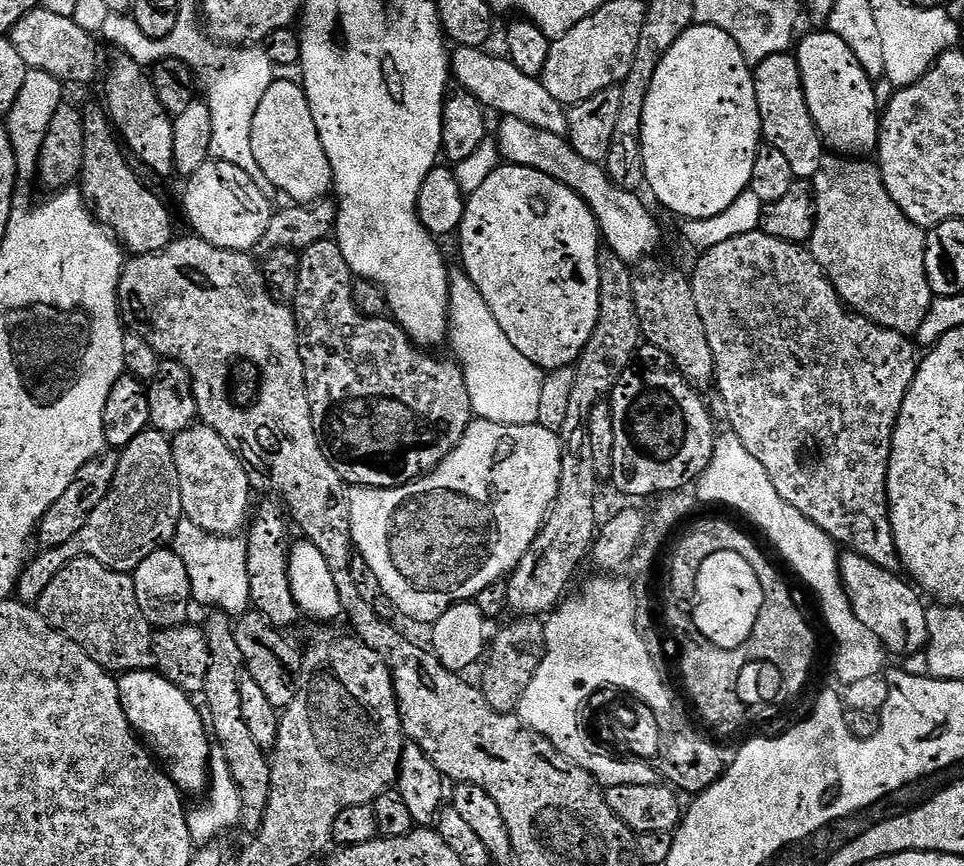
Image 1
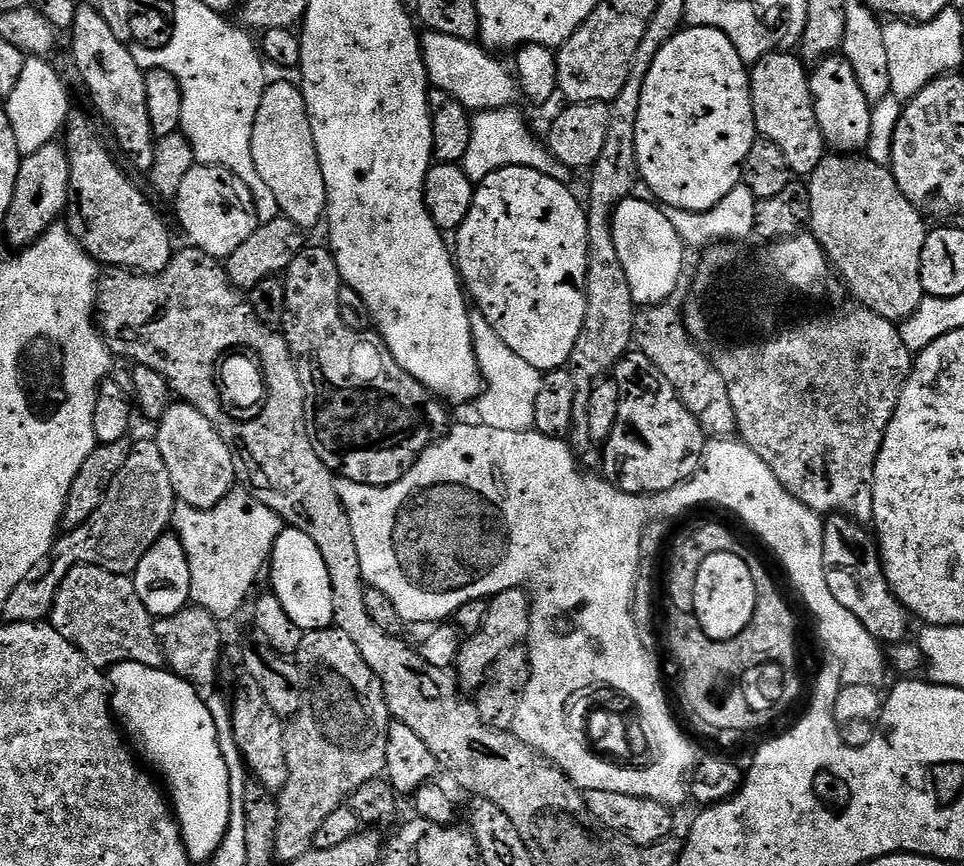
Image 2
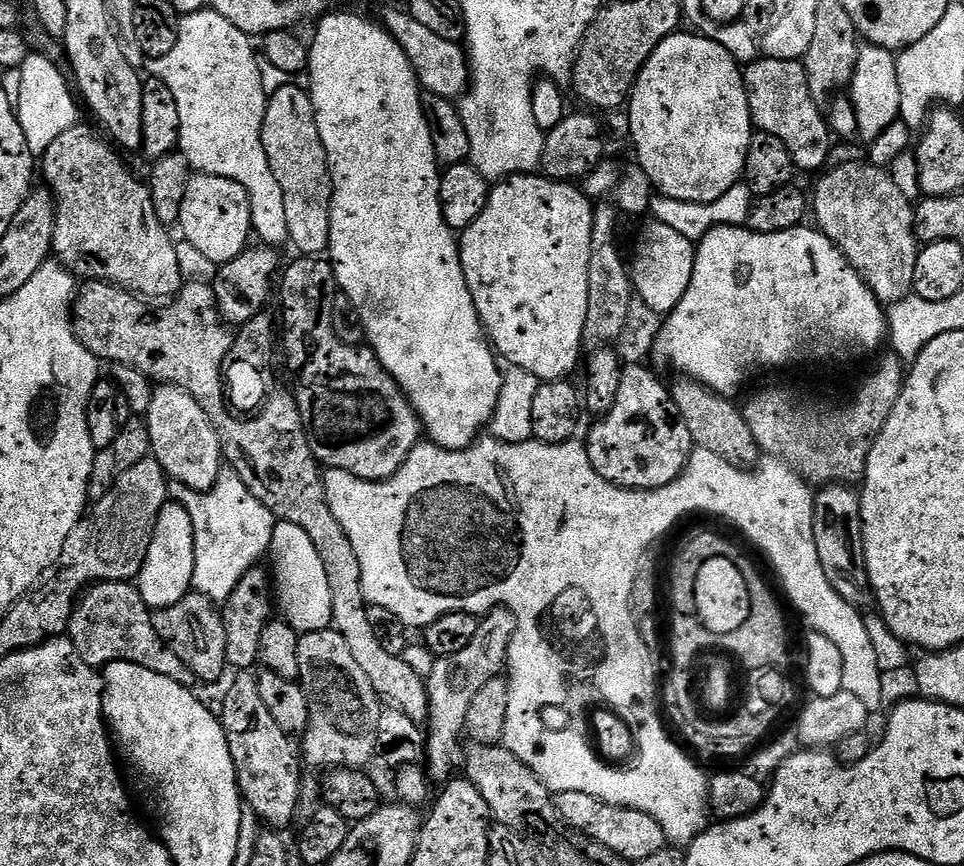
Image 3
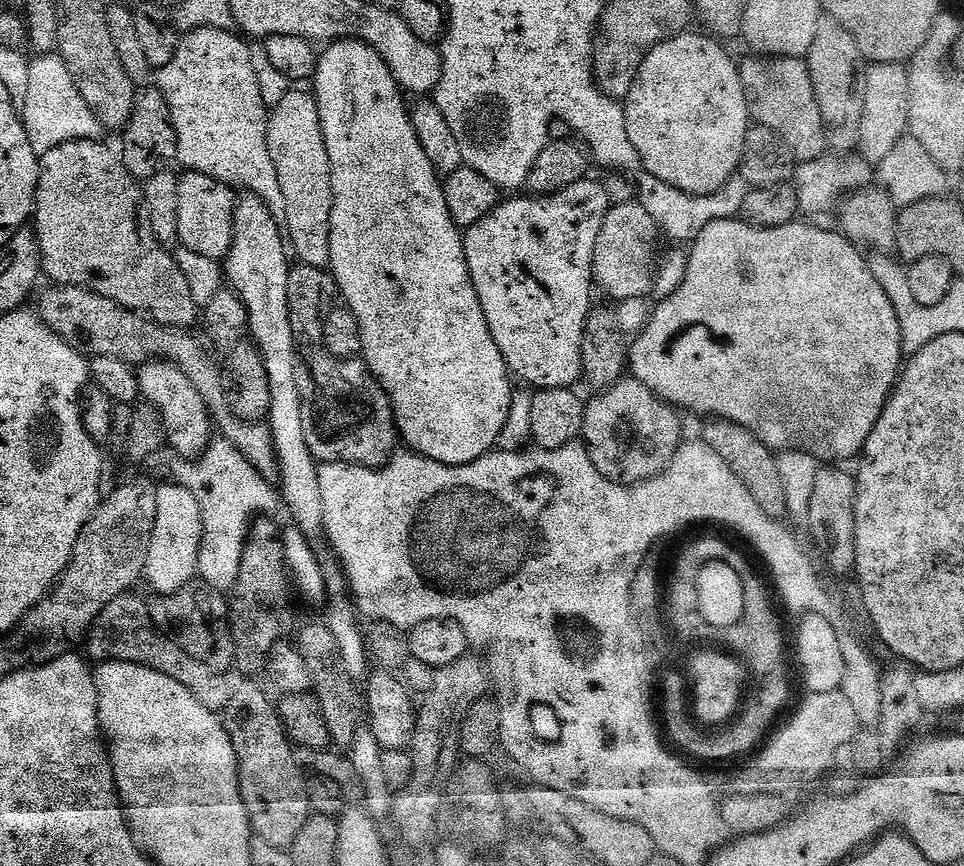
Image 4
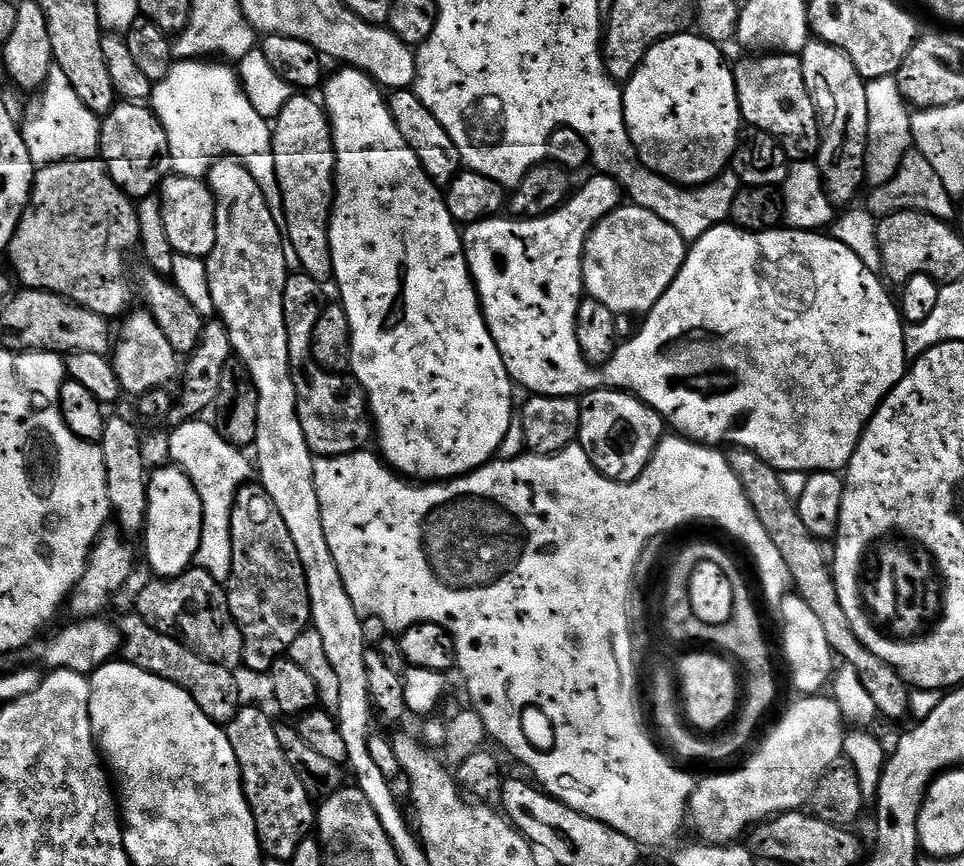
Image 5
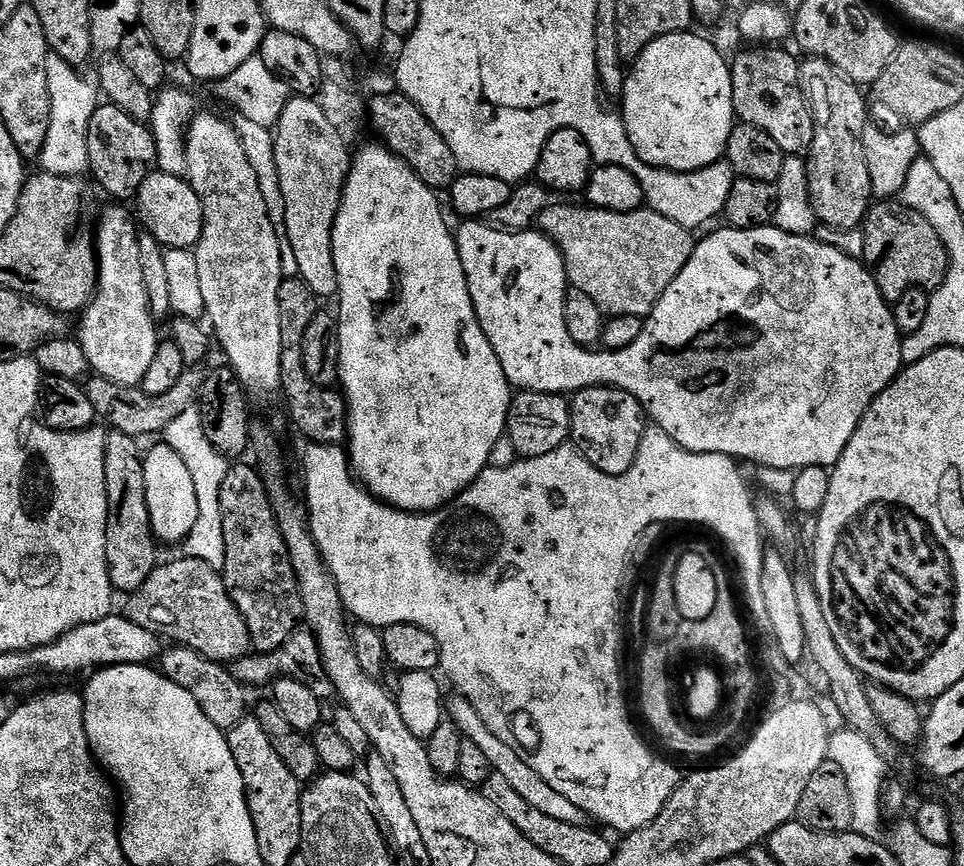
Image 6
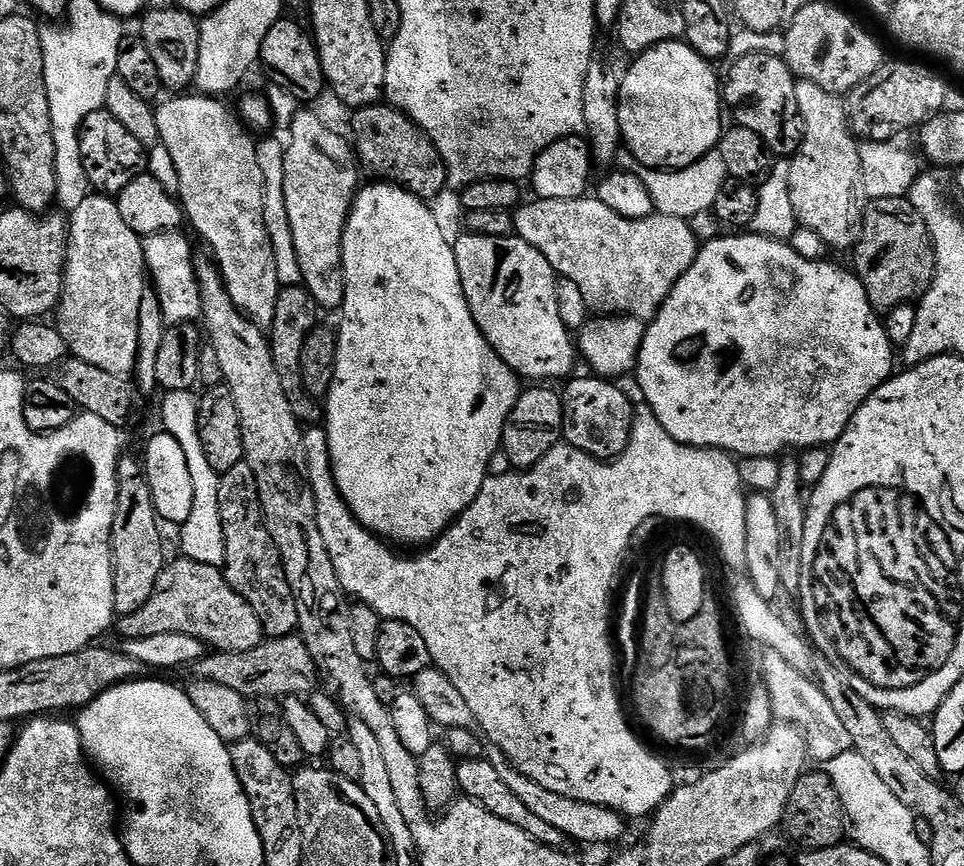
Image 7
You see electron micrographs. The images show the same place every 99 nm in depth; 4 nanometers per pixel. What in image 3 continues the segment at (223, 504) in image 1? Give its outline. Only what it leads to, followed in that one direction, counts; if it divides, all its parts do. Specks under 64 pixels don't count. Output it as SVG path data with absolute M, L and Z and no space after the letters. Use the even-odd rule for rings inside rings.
M160 384L150 398L146 423L152 443L151 455L160 463L169 481L182 482L182 486L190 486L190 490L209 492L214 482L218 482L222 471L222 449L220 435L214 430L210 418L206 418L206 410L202 410L202 406L198 406L198 402L194 402L186 390L175 388L172 384Z

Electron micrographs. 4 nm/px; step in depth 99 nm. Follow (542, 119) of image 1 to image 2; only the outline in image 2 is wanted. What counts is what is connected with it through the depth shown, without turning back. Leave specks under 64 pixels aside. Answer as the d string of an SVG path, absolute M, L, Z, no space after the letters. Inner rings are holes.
M425 31L422 36L424 49L424 65L428 70L428 82L433 89L445 92L445 97L459 102L463 108L473 113L504 110L518 99L517 78L511 71L508 72L495 60L491 51L485 50L479 43L463 40L462 38L450 38L450 34L438 34L437 32Z

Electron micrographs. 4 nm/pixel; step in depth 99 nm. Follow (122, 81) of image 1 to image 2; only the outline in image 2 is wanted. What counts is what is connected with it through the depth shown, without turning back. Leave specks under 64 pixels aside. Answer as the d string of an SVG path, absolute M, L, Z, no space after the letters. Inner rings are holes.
M81 3L77 7L70 35L72 35L72 56L76 59L76 68L80 71L89 94L92 95L93 106L100 111L99 119L101 121L104 119L112 127L121 150L132 159L133 166L144 174L151 173L158 137L150 124L150 110L146 102L145 69L138 66L133 49L128 49L129 45L125 41L114 38L114 30L110 30L106 18L102 18L102 14L93 5L91 8L90 5Z

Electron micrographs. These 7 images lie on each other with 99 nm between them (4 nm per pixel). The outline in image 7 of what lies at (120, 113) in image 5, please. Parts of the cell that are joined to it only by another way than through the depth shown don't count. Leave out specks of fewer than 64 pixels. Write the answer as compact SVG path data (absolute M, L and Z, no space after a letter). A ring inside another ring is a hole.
M106 110L90 114L86 122L80 127L80 150L82 152L82 166L86 170L89 185L97 193L119 196L134 178L145 175L149 153L140 142L120 122Z

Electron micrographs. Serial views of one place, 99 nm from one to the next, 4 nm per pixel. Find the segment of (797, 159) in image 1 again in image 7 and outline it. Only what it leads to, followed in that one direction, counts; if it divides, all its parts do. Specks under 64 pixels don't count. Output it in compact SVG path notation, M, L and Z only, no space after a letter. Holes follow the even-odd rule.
M748 52L732 64L722 80L722 100L732 111L737 125L754 130L772 151L773 157L791 158L804 141L802 114L798 114L797 79L788 69L783 55L772 52Z

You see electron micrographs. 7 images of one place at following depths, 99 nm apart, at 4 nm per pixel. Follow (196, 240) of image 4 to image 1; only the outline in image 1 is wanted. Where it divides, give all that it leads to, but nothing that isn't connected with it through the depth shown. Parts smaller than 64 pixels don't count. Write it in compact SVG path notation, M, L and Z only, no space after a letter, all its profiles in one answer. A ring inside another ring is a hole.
M208 159L205 164L198 166L193 176L187 177L188 189L184 192L184 212L188 215L188 224L193 233L201 240L210 242L210 246L218 246L222 250L251 253L266 234L266 226L270 226L274 215L273 201L258 186L254 186L252 176L246 174L238 165L221 160Z

